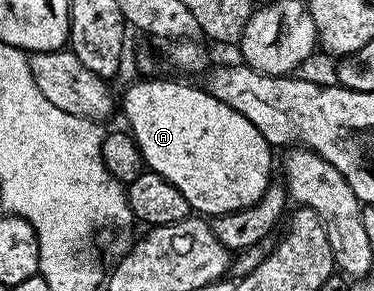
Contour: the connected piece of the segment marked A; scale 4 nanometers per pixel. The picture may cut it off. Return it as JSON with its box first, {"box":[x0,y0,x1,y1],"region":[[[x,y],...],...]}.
{"box":[119,78,274,216],"region":[[[149,78],[146,82],[137,82],[134,86],[127,87],[125,99],[122,102],[120,99],[119,106],[120,109],[121,106],[125,109],[125,118],[129,121],[127,129],[132,134],[133,139],[137,141],[137,147],[143,156],[146,167],[155,171],[159,176],[163,176],[163,180],[171,180],[171,184],[175,184],[175,188],[179,188],[179,192],[183,192],[190,211],[201,216],[230,214],[255,204],[255,200],[259,200],[259,196],[263,196],[263,192],[271,184],[272,178],[269,177],[273,174],[274,147],[269,145],[269,141],[263,136],[263,132],[259,132],[259,128],[255,128],[255,124],[251,124],[251,120],[247,120],[247,116],[243,116],[243,112],[235,112],[235,108],[223,104],[223,100],[215,100],[215,96],[208,94],[200,85],[188,86],[185,82],[168,82],[165,78]]]}

